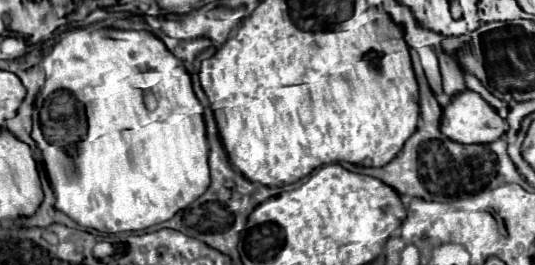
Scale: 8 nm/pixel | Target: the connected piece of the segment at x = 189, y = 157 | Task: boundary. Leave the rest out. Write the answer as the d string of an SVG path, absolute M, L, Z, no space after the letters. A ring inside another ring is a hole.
M76 28L76 30L70 30L64 34L64 38L52 48L52 52L44 58L42 62L42 68L46 72L46 84L39 92L42 96L48 96L56 90L68 90L72 94L76 94L76 98L84 104L86 111L86 118L88 123L88 131L86 138L80 142L80 152L78 152L77 158L70 156L63 148L48 143L45 139L40 121L33 121L31 136L37 144L38 149L43 155L43 162L45 171L52 188L54 188L54 194L56 194L56 208L62 210L66 216L70 216L72 220L76 220L80 226L84 228L94 228L98 232L104 232L104 234L116 234L116 232L136 232L136 230L146 230L148 226L154 226L154 224L160 224L160 222L166 222L170 220L178 210L184 210L190 202L194 202L198 196L202 196L206 192L206 188L210 186L210 170L208 170L208 142L206 141L206 128L204 128L204 118L202 118L202 104L198 102L194 90L192 90L192 82L190 82L190 76L188 72L184 70L184 66L176 66L174 70L168 70L166 72L166 78L162 80L162 74L158 74L158 38L152 34L152 38L146 38L144 32L128 32L128 38L130 38L130 54L128 54L128 66L114 66L114 38L108 38L104 36L100 30L96 28ZM144 90L152 90L156 100L158 100L158 106L166 106L166 108L158 108L156 106L156 114L154 110L148 110L144 106ZM150 118L166 118L168 120L168 136L166 136L166 120L150 120Z

